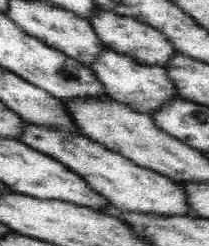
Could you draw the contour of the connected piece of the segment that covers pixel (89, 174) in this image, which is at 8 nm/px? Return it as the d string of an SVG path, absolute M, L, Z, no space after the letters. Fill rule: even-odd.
M27 124L20 141L53 159L60 161L73 173L80 175L93 188L121 212L153 214L159 216L191 216L184 187L155 171L139 167L125 156L109 150L81 134L53 130L53 128Z

